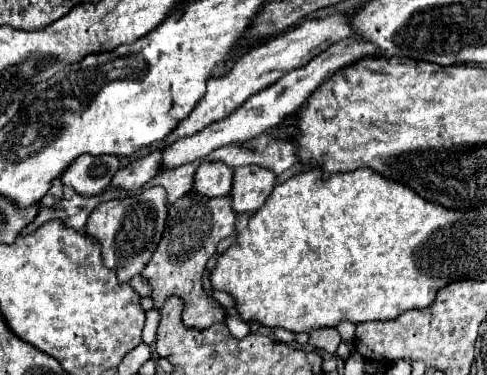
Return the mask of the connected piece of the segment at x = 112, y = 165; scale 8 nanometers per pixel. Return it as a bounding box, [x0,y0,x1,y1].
[61,155,119,197]

